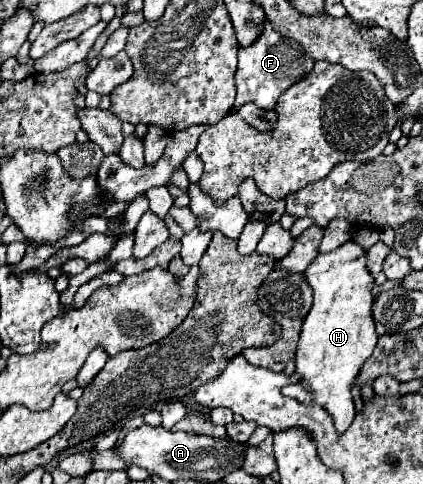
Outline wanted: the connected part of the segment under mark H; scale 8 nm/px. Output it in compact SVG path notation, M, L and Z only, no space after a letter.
M347 241L331 253L319 255L305 271L313 287L313 307L307 313L295 353L295 373L299 381L283 387L283 395L307 405L321 405L333 417L337 433L344 433L357 415L351 385L367 357L377 345L377 333L371 317L375 279L365 267L365 249Z

